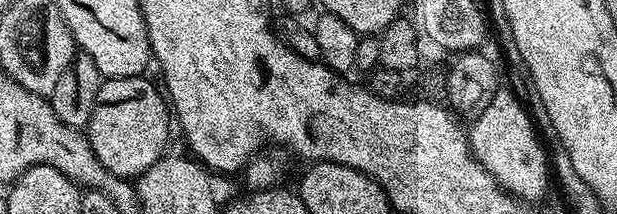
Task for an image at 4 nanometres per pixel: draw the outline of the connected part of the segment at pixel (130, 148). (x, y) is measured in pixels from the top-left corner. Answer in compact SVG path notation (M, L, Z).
M139 75L105 79L87 124L87 138L95 157L99 157L99 165L103 165L103 169L107 169L112 175L118 175L120 179L133 181L139 175L146 175L167 151L165 146L169 143L171 111L167 106L166 96L159 90L158 84L156 87L147 80L148 78Z

